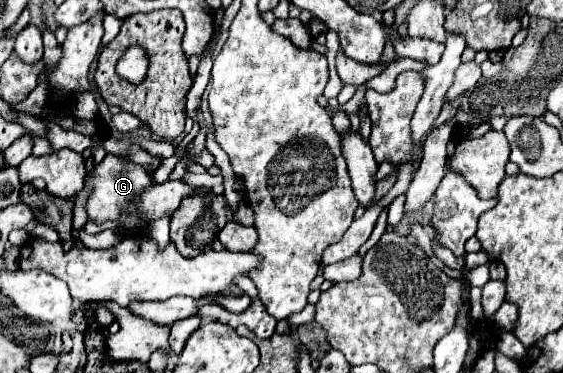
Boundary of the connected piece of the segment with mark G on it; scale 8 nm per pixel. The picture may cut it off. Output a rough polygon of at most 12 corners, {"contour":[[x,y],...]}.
{"contour":[[108,153],[84,177],[92,223],[170,217],[184,197],[182,179],[156,183],[128,155]]}

